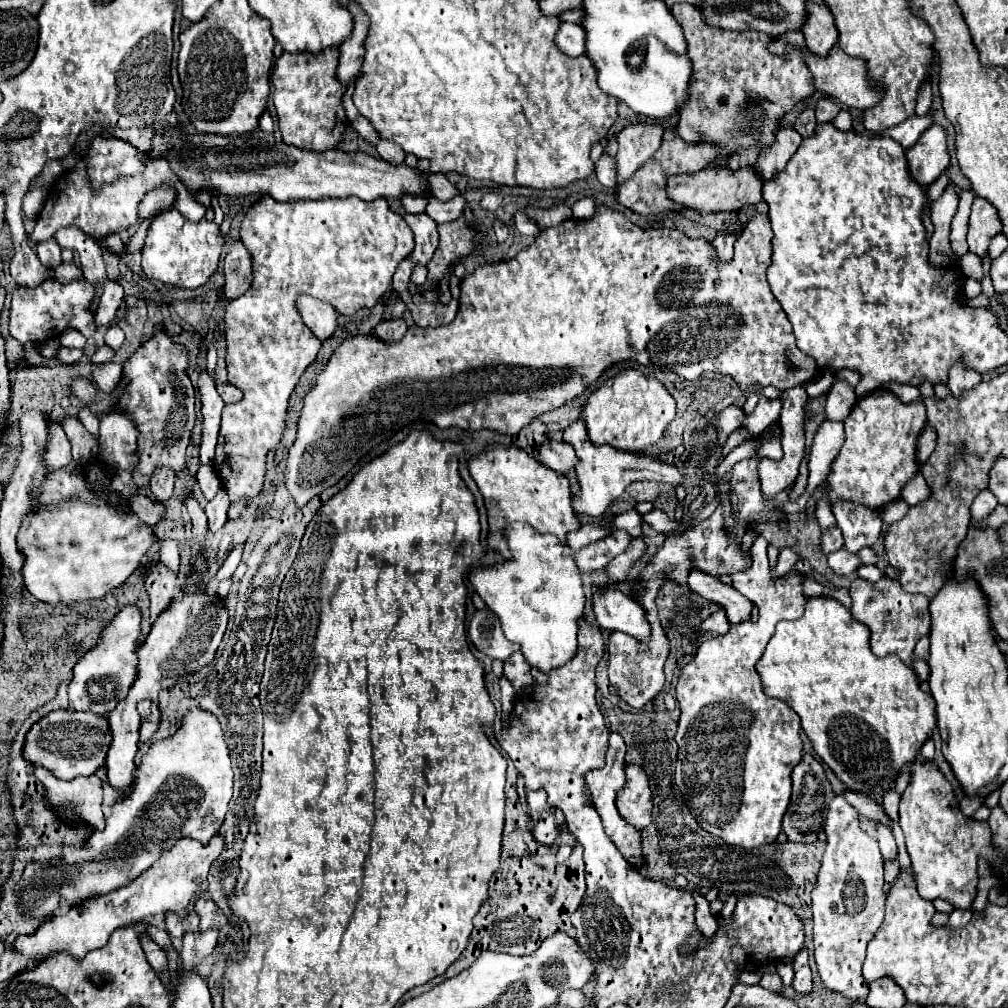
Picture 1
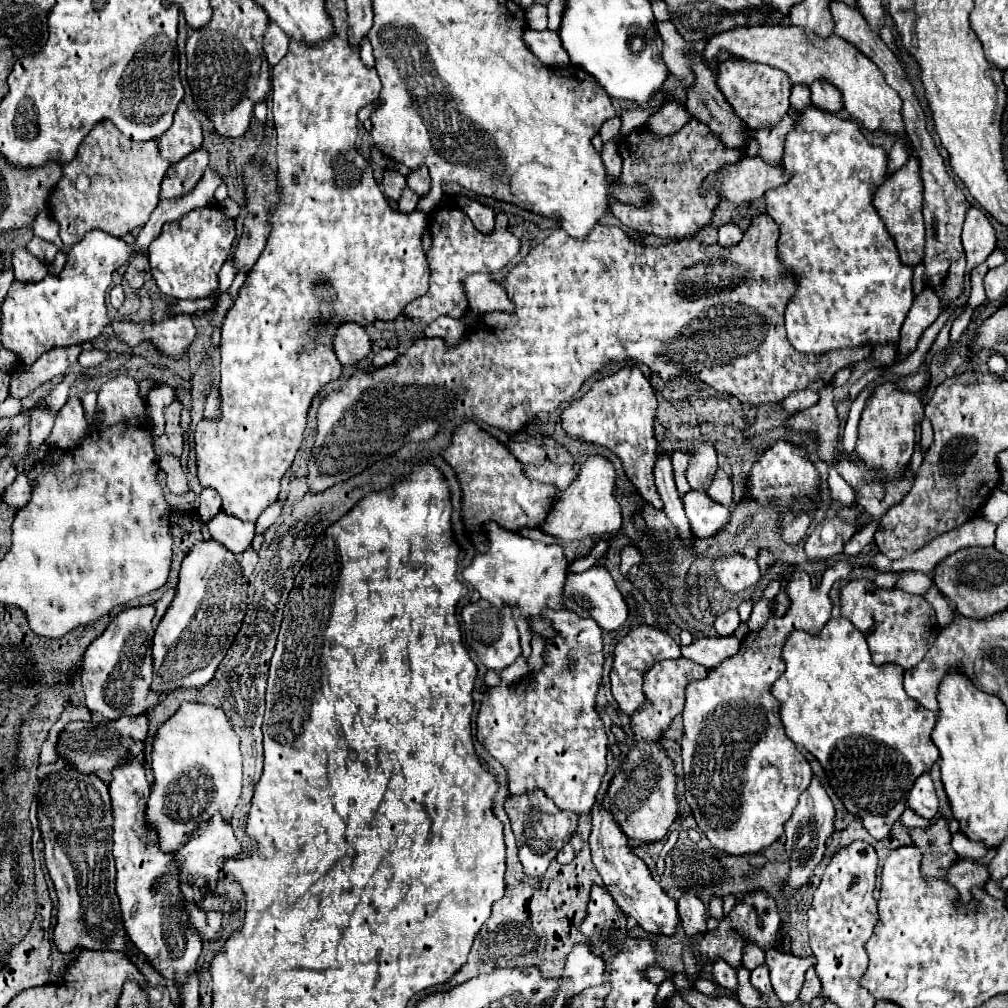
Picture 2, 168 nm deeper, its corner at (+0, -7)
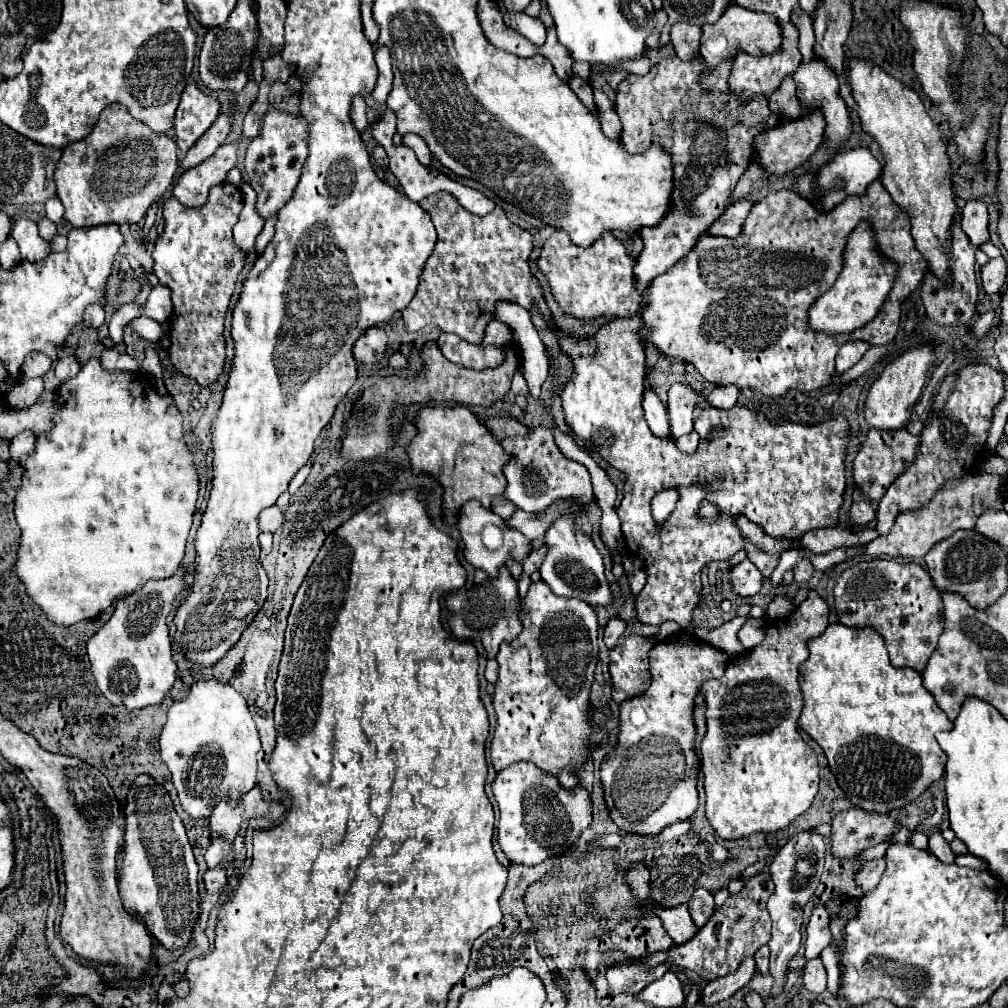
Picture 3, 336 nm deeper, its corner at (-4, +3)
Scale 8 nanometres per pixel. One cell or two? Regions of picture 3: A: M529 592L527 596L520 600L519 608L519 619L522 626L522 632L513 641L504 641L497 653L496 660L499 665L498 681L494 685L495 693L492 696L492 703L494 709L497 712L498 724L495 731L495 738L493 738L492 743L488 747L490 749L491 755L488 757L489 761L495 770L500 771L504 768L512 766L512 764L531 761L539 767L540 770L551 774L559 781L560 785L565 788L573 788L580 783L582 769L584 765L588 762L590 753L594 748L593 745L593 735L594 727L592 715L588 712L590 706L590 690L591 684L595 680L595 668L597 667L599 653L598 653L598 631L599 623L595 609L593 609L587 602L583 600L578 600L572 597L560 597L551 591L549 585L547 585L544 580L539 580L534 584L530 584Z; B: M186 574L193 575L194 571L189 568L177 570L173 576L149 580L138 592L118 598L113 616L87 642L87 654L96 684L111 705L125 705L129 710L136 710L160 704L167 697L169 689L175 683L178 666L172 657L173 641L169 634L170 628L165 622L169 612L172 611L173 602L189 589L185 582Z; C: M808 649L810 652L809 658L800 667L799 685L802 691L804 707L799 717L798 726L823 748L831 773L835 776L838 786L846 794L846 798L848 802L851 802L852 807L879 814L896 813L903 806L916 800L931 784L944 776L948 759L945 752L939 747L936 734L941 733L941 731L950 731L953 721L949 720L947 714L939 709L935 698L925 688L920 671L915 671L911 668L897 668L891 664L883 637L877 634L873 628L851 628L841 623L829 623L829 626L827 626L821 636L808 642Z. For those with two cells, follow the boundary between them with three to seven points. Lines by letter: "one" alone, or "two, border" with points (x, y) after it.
A: one
B: one
C: one

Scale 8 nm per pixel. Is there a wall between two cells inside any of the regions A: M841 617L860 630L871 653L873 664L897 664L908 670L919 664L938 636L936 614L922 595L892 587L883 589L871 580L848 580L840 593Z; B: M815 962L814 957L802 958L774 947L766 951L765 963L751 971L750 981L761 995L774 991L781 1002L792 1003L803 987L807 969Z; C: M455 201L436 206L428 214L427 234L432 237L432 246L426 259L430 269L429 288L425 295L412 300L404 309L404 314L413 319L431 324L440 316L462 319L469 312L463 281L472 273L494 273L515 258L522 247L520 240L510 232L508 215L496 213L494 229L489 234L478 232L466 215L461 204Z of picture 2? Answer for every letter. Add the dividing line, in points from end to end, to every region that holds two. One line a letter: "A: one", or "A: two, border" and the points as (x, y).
A: one
B: two, border (766, 963), (769, 977), (773, 990)
C: one

